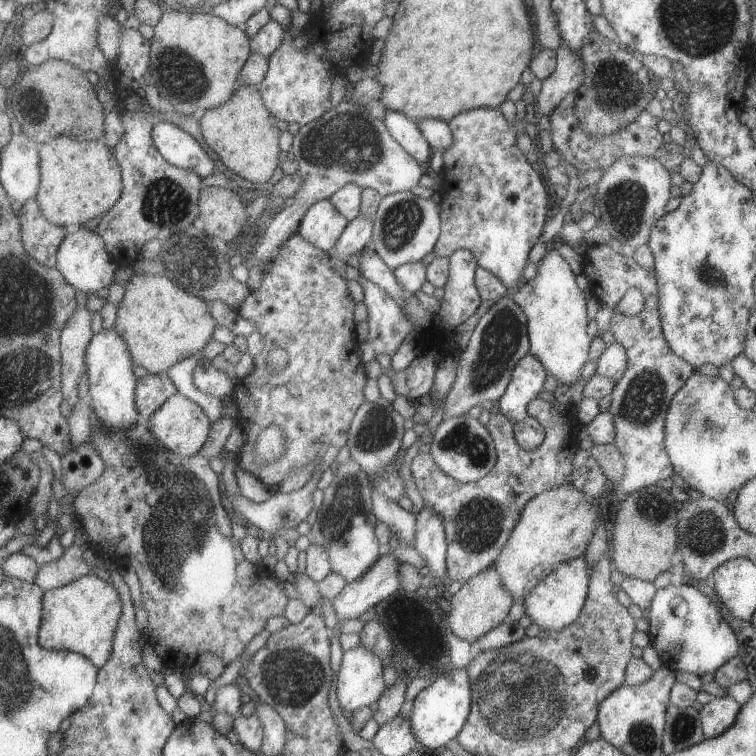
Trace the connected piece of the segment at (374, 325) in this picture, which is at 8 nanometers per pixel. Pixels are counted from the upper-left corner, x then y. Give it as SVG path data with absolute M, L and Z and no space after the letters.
M368 278L360 283L363 284L365 301L370 309L369 342L376 350L376 355L393 356L402 346L402 342L408 338L408 334L413 330L413 324L386 288Z

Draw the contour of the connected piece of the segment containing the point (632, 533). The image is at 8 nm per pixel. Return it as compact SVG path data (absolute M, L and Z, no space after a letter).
M654 483L627 494L616 505L616 520L611 535L614 568L626 577L654 582L658 574L673 566L672 556L679 547L677 512L680 504L672 497L668 483Z

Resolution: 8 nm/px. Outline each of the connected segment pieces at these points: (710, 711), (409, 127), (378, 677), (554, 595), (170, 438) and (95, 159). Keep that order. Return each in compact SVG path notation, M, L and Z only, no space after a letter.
M728 695L714 697L710 702L703 704L699 717L705 738L720 736L728 730L734 724L740 707L738 702Z
M387 110L385 121L388 128L392 130L392 134L420 162L420 165L430 161L432 146L428 144L427 137L420 132L419 126L411 120L408 114Z
M363 644L346 651L337 690L341 706L354 711L379 703L388 690L384 667L383 658Z
M585 557L570 559L559 564L544 580L541 580L520 602L524 605L524 612L531 618L532 624L538 624L540 630L557 631L576 620L583 609L590 589L590 569Z
M178 392L160 410L157 410L149 419L151 429L160 437L165 447L185 457L200 454L210 438L214 422L204 408L191 397Z
M58 137L40 147L43 179L37 199L48 220L54 224L82 227L84 222L112 210L122 198L125 189L123 164L108 142Z

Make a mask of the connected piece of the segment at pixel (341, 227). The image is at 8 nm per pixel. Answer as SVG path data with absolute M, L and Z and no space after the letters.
M330 199L314 204L304 217L301 233L314 246L329 253L338 246L351 221Z

